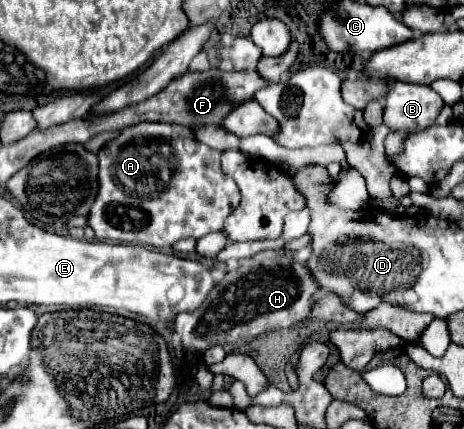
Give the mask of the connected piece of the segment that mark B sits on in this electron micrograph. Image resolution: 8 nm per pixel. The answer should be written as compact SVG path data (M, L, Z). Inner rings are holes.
M405 82L389 84L391 90L385 98L383 114L383 122L389 126L389 130L411 136L435 126L435 120L445 102L431 86Z

